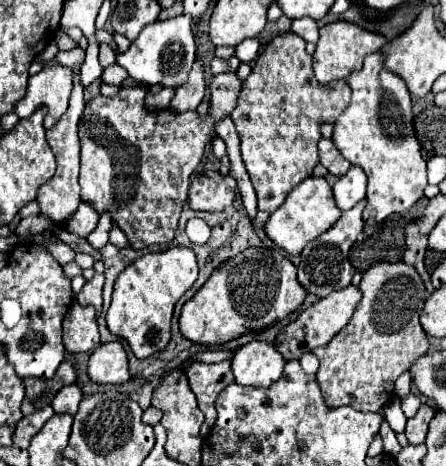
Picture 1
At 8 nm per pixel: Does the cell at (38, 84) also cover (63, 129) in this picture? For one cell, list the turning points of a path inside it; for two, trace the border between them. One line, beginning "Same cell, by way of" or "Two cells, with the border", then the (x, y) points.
Two cells, with the border (46, 130), (51, 129), (68, 109), (74, 85), (71, 69)

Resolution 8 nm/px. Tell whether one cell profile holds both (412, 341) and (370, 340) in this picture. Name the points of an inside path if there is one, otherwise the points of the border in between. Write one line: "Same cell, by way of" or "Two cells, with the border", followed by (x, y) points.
Same cell, by way of (401, 335)

